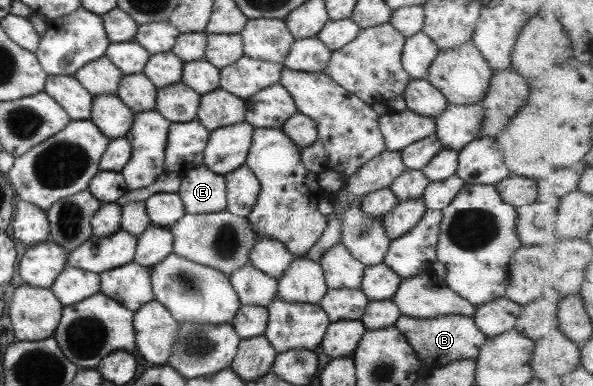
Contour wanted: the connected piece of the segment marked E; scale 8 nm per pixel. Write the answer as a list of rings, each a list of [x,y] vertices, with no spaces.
[[[203,165],[188,169],[182,173],[176,195],[181,199],[186,214],[217,213],[226,207],[225,179]]]

